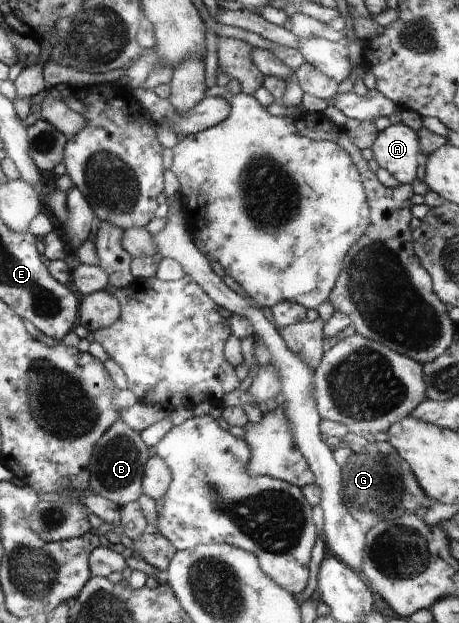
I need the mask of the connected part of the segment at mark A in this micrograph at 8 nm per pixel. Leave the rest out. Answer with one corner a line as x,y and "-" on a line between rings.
399,122
379,132
372,147
373,159
400,184
413,183
421,174
422,162
417,132

